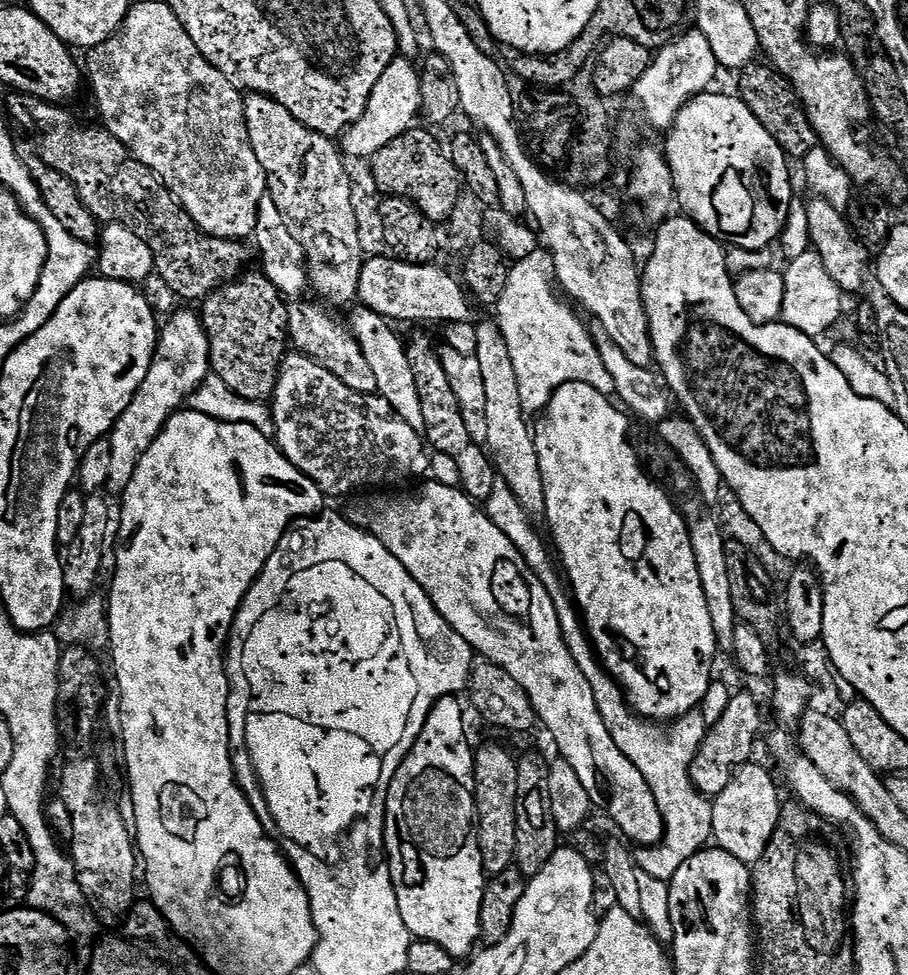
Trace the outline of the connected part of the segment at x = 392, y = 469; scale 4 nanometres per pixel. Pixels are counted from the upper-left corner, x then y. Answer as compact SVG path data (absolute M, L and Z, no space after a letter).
M303 354L285 355L280 363L280 376L276 380L276 391L270 401L274 426L276 427L275 443L284 457L302 474L306 474L324 492L325 497L351 497L361 490L376 490L380 484L396 484L399 480L408 480L411 476L420 476L429 471L430 452L426 440L416 432L379 394L369 394L350 390L346 382L334 378L318 362Z

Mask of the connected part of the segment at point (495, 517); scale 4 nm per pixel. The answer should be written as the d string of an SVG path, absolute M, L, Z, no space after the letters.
M498 478L494 482L494 490L490 490L490 498L486 502L486 511L494 526L498 526L498 530L502 530L502 534L506 534L506 538L510 538L514 546L518 546L518 554L526 558L530 570L534 570L534 574L538 574L538 578L546 586L558 610L558 622L562 626L566 646L570 646L570 654L574 654L578 670L586 674L586 682L590 682L594 690L594 702L598 702L598 710L602 714L602 722L606 722L606 730L610 730L610 738L614 738L614 742L618 742L618 750L622 750L622 754L626 754L626 758L630 758L630 762L638 766L642 778L646 778L650 791L654 794L654 802L658 802L658 810L664 819L664 838L655 846L637 847L634 855L637 866L642 870L655 878L671 882L680 867L685 862L690 862L694 854L709 847L712 840L713 801L703 796L692 781L692 763L710 725L705 722L699 710L687 712L685 716L671 721L667 727L663 723L637 716L620 685L608 675L608 671L600 663L596 649L593 648L587 631L582 627L582 617L569 589L560 588L562 576L554 563L549 545L546 540L544 545L539 530L532 525L533 517L521 506L518 498L514 496L514 490L510 490L510 486L504 480Z

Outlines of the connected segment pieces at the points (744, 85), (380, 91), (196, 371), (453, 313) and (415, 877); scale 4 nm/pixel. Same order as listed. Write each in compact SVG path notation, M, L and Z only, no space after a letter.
M753 62L739 73L740 89L738 95L741 100L750 106L754 118L766 126L770 138L778 142L778 146L784 151L784 155L789 158L803 158L814 150L818 141L816 131L798 98L798 94L793 90L791 82L776 71L775 68L764 62Z
M397 58L386 66L382 78L378 78L378 86L374 86L366 102L366 110L362 118L358 118L358 122L354 122L344 131L342 137L344 156L358 155L371 158L378 153L378 150L381 150L382 146L394 142L394 138L398 138L417 123L421 115L420 68L412 64L415 63L411 59Z
M176 312L168 321L163 321L156 341L156 353L150 362L150 370L146 370L146 378L142 378L142 386L134 394L130 406L122 410L122 418L112 427L108 436L111 449L110 476L106 485L107 491L123 494L130 486L130 478L134 478L134 470L138 470L138 462L142 462L142 454L150 450L150 446L163 430L165 422L172 417L174 412L185 407L187 398L210 373L208 363L208 334L204 331L204 322L199 315L192 312Z
M392 254L369 256L360 271L359 303L382 314L387 320L440 320L441 325L450 322L469 322L473 319L468 305L469 293L459 279L456 280L436 262L408 263Z
M443 696L437 700L435 706L424 723L422 734L414 742L412 749L406 754L402 766L394 774L388 787L388 801L384 806L384 851L388 853L388 865L396 891L396 910L402 914L408 931L418 940L438 942L454 958L471 957L480 940L480 915L482 914L482 894L486 883L486 873L482 862L480 849L480 829L476 815L476 779L474 778L474 748L468 745L468 732L464 729L464 708L459 704L456 696Z

